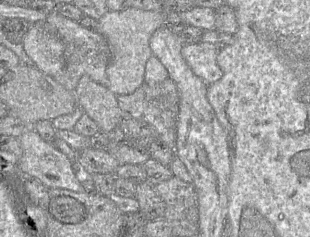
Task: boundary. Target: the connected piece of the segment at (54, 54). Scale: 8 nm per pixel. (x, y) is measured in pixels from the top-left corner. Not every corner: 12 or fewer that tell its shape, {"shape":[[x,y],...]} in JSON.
{"shape":[[43,23],[31,24],[22,44],[35,67],[54,77],[64,45]]}

